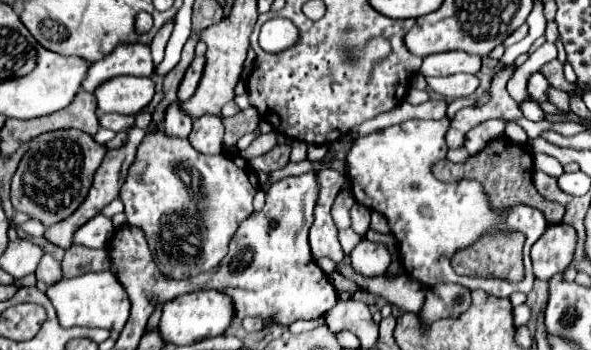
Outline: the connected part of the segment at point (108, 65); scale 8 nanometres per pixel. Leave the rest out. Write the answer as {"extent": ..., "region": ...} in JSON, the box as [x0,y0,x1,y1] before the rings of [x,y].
{"extent":[83,45,153,93],"region":[[[129,45],[129,47],[117,47],[113,55],[107,55],[105,59],[93,63],[87,71],[87,77],[83,81],[83,89],[89,93],[95,93],[95,89],[117,77],[117,75],[133,75],[133,77],[151,77],[153,75],[153,59],[147,45]]]}

